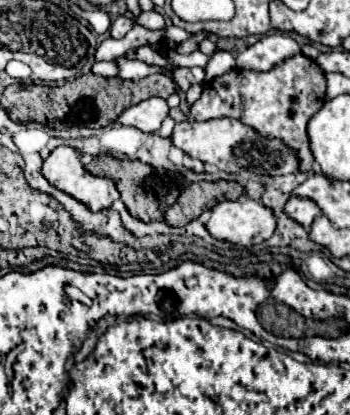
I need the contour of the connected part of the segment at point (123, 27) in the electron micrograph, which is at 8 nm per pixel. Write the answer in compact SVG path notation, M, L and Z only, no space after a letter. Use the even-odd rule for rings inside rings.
M119 16L113 24L111 24L111 38L123 38L131 28L133 28L133 20L129 20L129 18L125 18L125 16Z

